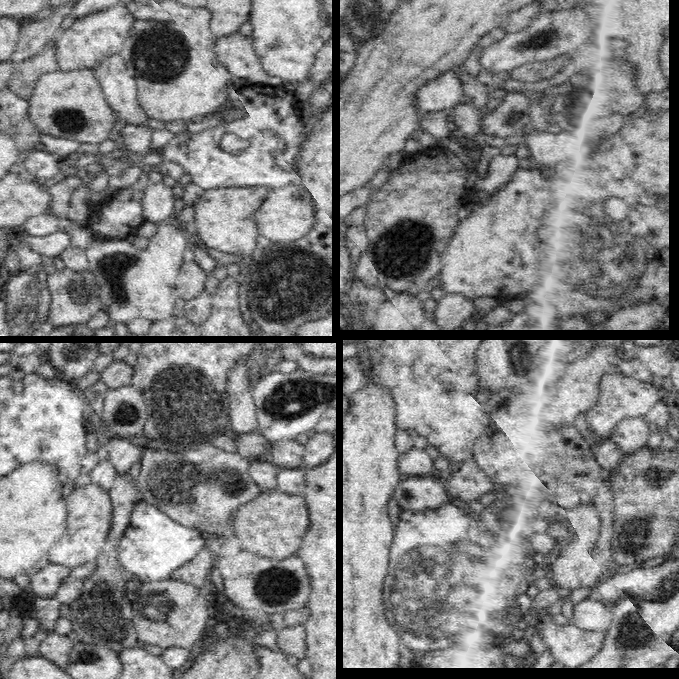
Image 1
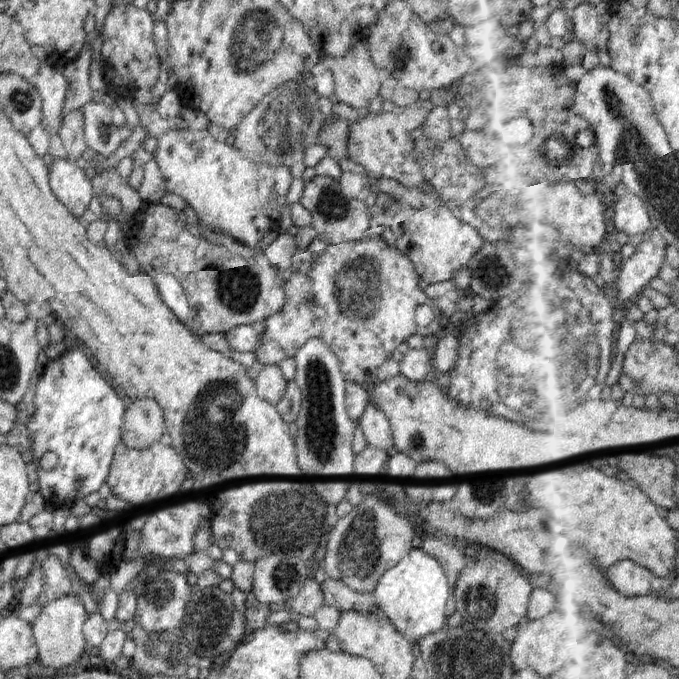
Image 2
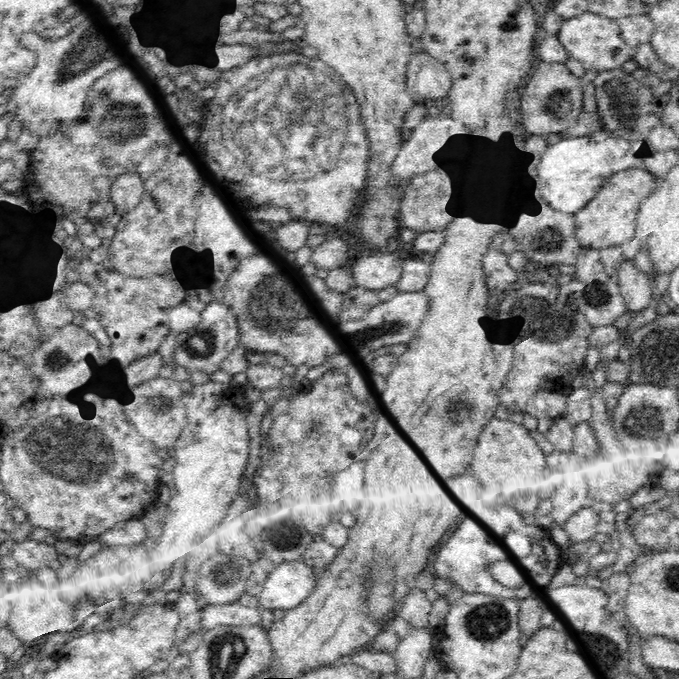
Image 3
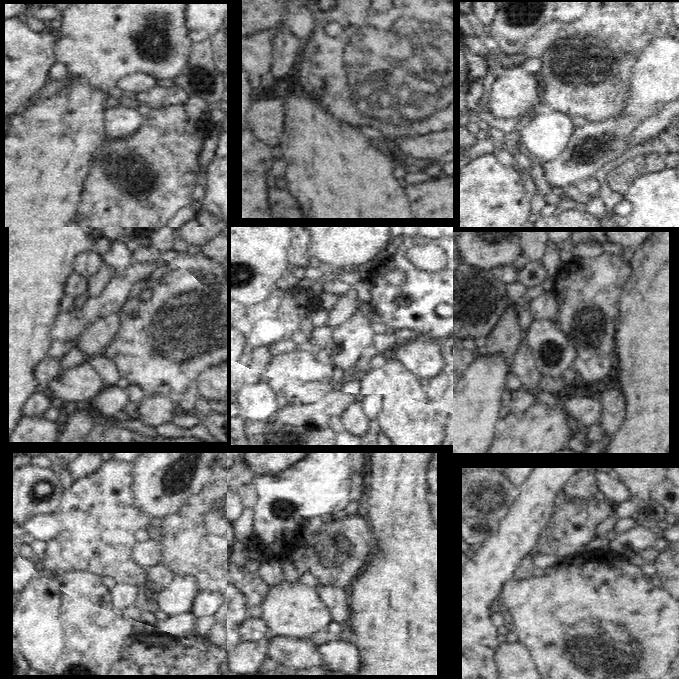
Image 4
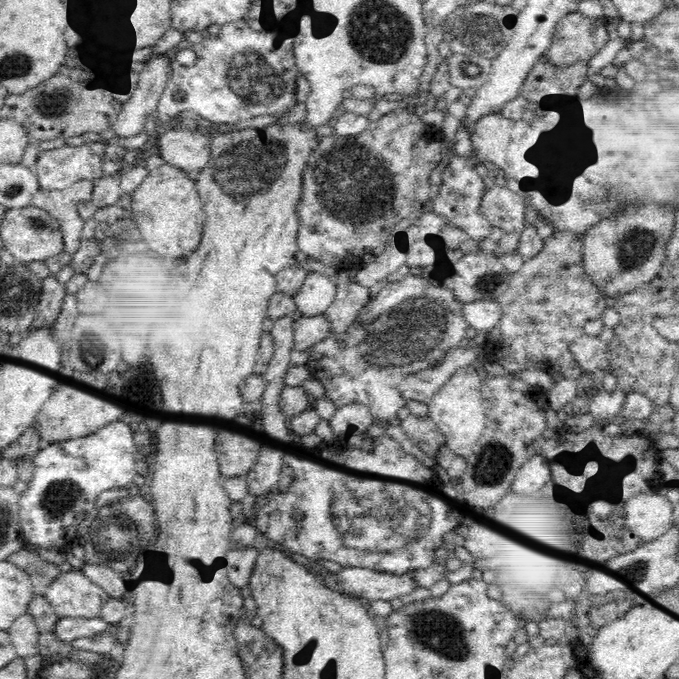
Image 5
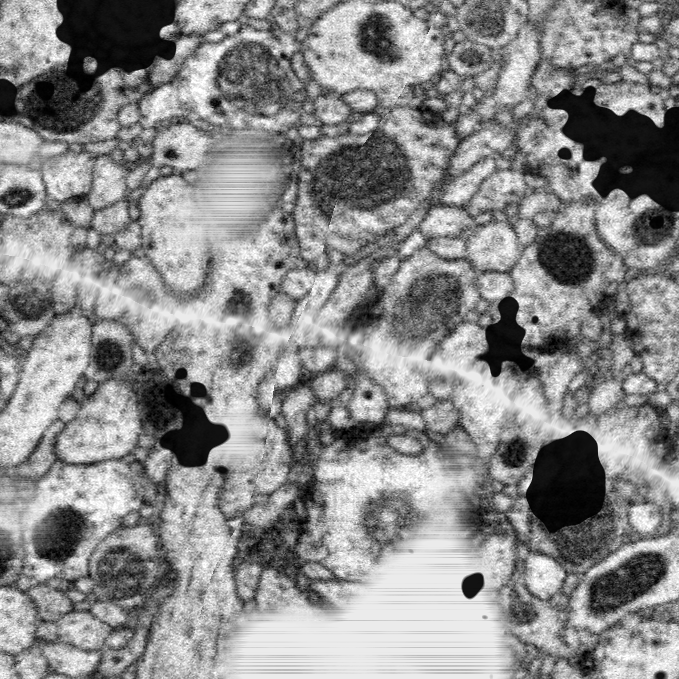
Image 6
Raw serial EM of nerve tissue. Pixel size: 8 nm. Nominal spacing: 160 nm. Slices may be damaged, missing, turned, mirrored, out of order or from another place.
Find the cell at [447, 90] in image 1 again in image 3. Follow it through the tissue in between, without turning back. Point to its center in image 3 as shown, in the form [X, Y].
[290, 581]

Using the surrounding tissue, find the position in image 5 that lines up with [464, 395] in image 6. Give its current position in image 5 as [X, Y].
[438, 404]

